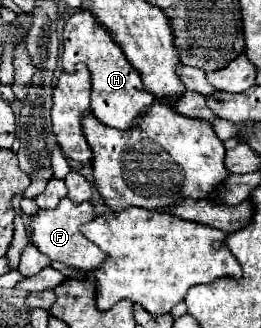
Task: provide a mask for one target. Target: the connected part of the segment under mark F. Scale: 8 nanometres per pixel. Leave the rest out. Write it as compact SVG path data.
M62 198L54 210L42 210L40 208L38 214L32 216L30 236L32 236L34 246L40 252L44 252L50 260L58 260L58 262L68 264L72 268L90 272L90 270L98 268L98 264L104 260L104 252L94 242L90 242L88 238L84 238L80 234L80 226L94 220L94 218L96 218L96 214L94 214L94 206L90 202L72 204L68 198Z

